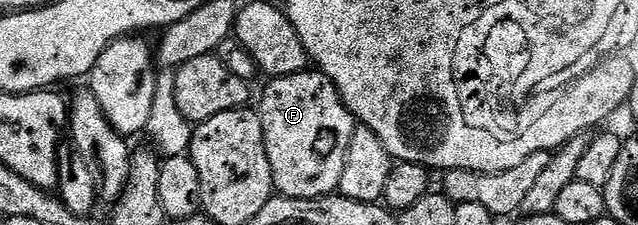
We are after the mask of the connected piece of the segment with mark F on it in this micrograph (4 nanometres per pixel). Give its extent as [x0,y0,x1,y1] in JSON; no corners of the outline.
[257,68,356,198]

